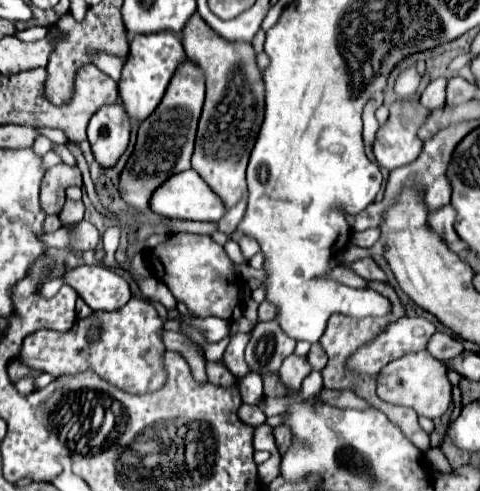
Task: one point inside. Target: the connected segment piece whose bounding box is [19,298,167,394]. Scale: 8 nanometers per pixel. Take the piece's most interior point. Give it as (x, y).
(129, 354)

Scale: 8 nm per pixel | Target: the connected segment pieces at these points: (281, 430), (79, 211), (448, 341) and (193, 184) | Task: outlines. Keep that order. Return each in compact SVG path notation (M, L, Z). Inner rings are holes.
M287 424L277 426L277 428L275 428L275 440L277 440L279 454L287 452L287 444L291 444L291 428L287 428Z
M67 200L67 204L63 206L63 212L59 212L59 220L63 226L69 226L69 224L75 224L79 220L83 220L83 202L73 202L73 200Z
M435 332L435 336L431 336L431 342L427 342L427 352L431 356L435 356L441 362L451 360L453 356L463 352L463 344L459 340L455 340L449 334L443 332Z
M185 170L167 178L153 194L151 194L151 210L163 218L179 218L179 220L205 220L205 222L219 222L225 214L225 206L219 196L201 180L195 170Z

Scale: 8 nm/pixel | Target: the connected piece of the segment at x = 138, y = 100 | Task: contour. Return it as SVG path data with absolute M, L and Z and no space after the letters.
M173 32L143 34L131 40L129 56L119 80L119 98L123 106L127 106L127 116L131 116L131 120L145 120L157 108L173 72L183 62L181 58L185 58L185 50L179 36Z

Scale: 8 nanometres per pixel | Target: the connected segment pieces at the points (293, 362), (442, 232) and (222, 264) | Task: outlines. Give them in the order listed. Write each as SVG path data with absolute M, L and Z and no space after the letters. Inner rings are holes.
M287 356L287 360L283 360L283 366L279 368L279 374L281 374L281 380L283 384L287 386L289 394L295 394L301 386L301 376L307 376L311 372L311 364L307 362L305 356Z
M445 204L443 208L439 208L439 212L431 212L429 214L429 224L435 232L439 232L439 236L447 242L447 244L453 244L459 240L455 228L453 228L453 222L455 222L455 208L451 204Z
M189 232L171 234L163 244L155 246L149 254L149 262L153 264L155 278L161 280L171 290L175 300L183 302L195 316L219 316L223 320L241 316L241 280L223 246L211 236Z

